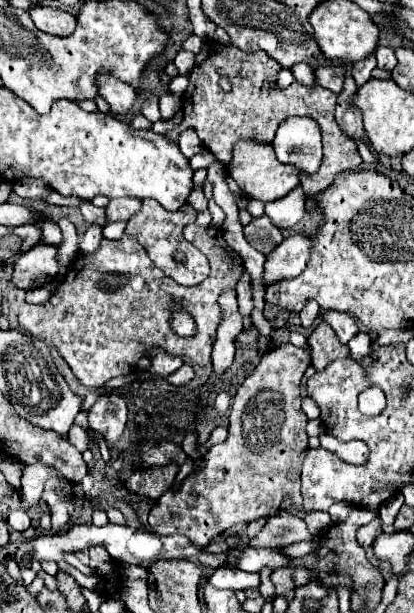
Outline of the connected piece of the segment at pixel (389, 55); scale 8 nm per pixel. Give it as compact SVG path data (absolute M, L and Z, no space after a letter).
M377 47L377 51L375 51L375 57L377 57L377 67L381 67L381 69L393 69L395 65L397 65L397 57L395 57L395 51L393 49L389 49L389 47Z

